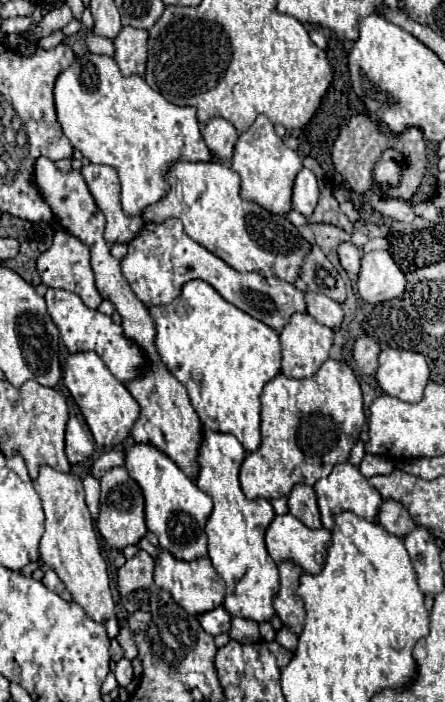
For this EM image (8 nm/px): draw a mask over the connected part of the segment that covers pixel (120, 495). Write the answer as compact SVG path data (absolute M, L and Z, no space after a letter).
M124 466L110 468L100 478L100 514L96 520L98 532L108 542L108 546L116 550L124 550L130 544L138 544L144 538L146 522L144 522L144 496L136 480L132 480Z

